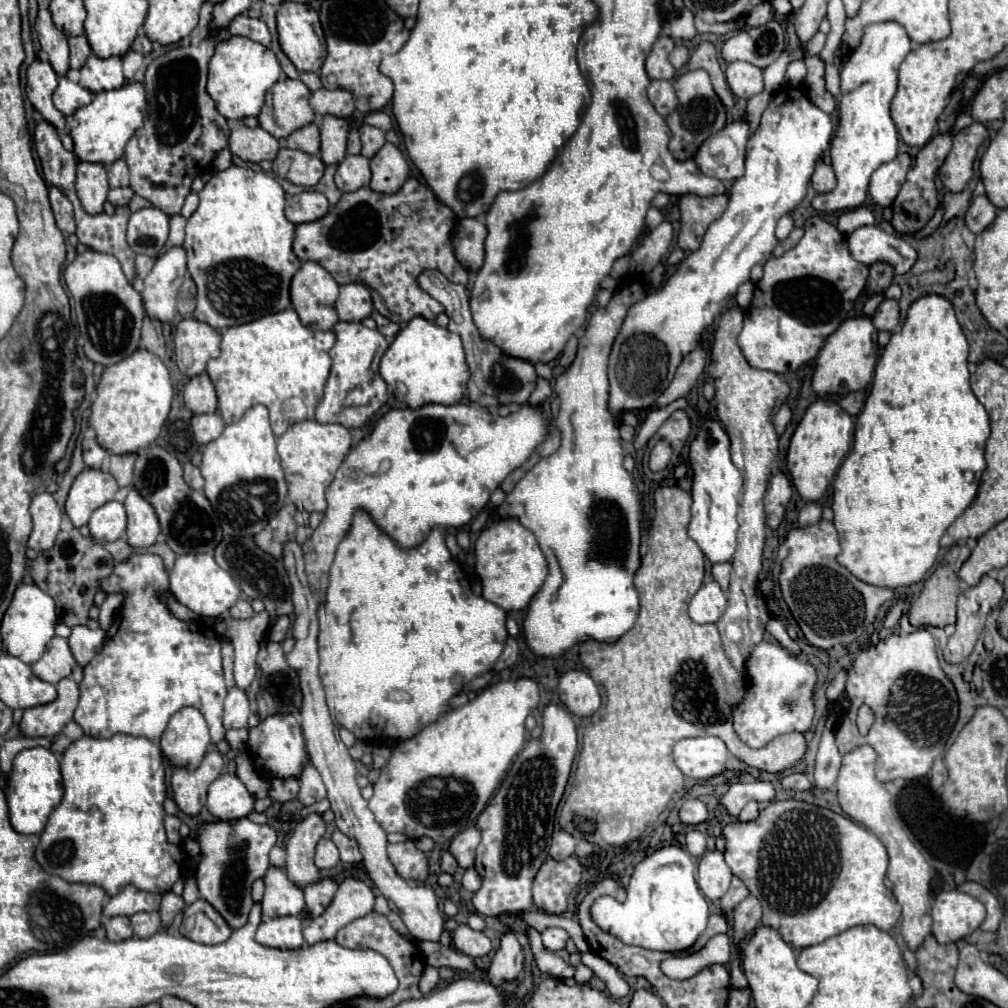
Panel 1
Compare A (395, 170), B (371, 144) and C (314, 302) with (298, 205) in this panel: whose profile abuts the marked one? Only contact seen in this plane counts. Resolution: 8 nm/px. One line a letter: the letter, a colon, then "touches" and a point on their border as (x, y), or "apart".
A: apart
B: apart
C: apart

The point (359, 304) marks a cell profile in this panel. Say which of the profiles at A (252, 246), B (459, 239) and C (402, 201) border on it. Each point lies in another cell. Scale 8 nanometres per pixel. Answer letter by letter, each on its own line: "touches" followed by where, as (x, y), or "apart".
A: apart
B: apart
C: touches (352, 282)

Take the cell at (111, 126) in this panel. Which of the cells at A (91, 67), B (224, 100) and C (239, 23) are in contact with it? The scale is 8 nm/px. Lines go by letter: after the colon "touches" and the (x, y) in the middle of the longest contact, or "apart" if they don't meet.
A: touches (109, 89)
B: apart
C: touches (143, 120)

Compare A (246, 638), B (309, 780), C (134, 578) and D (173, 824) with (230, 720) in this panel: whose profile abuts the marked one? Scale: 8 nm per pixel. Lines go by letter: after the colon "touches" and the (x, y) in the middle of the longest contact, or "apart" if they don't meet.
A: touches (239, 687)
B: apart
C: touches (222, 711)
D: apart

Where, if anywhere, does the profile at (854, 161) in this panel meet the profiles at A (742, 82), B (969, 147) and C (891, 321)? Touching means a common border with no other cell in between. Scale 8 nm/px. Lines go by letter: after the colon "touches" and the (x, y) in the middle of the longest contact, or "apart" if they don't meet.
A: apart
B: apart
C: apart

